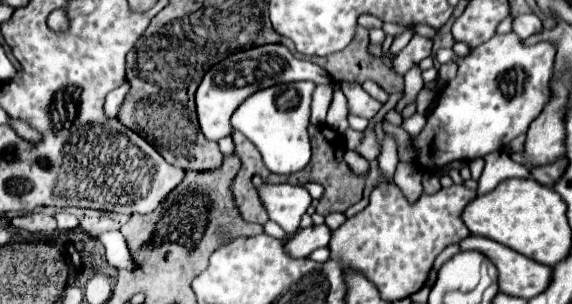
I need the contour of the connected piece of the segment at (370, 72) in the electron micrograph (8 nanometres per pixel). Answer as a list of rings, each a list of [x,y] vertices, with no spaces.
[[[358,26],[356,36],[348,48],[342,52],[326,56],[326,72],[334,82],[366,82],[374,80],[388,94],[398,94],[404,90],[404,78],[392,72],[380,58],[368,54],[368,30]]]

